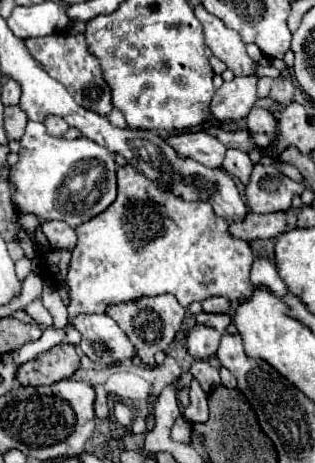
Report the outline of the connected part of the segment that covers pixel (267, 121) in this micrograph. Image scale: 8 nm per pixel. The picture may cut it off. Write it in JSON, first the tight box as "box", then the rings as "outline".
{"box":[246,108,276,134],"outline":[[[252,108],[250,114],[246,116],[248,120],[248,130],[252,134],[258,134],[258,132],[264,132],[264,134],[274,134],[274,128],[276,128],[276,120],[274,120],[274,114],[264,110],[264,108]]]}

